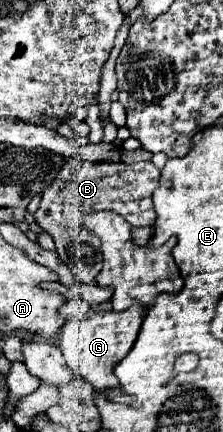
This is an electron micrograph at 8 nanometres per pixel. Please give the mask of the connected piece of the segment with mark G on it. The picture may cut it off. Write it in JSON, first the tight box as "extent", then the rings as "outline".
{"extent":[59,304,145,404],"outline":[[[133,304],[133,308],[127,308],[125,312],[95,312],[91,318],[85,320],[69,320],[65,328],[61,328],[59,346],[71,372],[87,380],[95,388],[95,392],[105,392],[107,398],[113,402],[129,404],[129,396],[121,390],[113,368],[133,348],[143,322],[143,314],[145,310],[139,304]]]}

